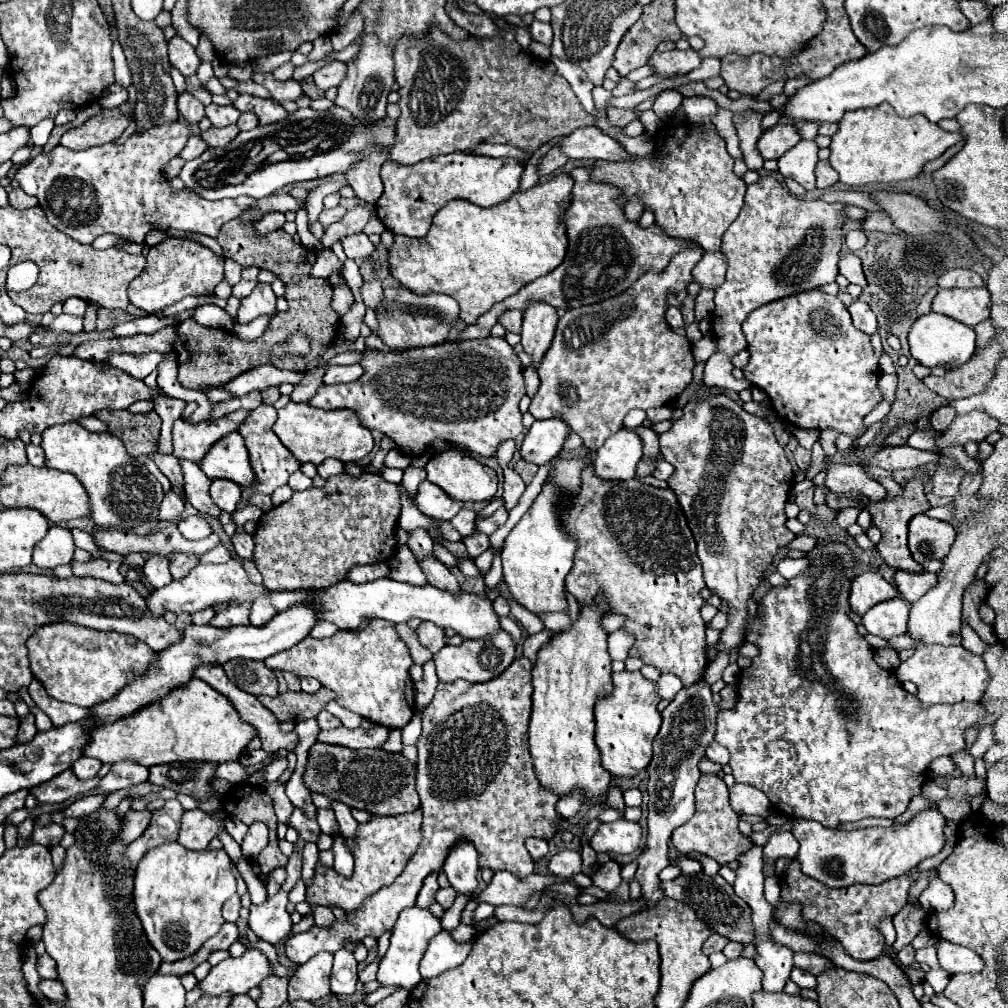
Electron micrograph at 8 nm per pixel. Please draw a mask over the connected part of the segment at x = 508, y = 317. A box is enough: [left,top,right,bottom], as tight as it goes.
[498,310,522,334]

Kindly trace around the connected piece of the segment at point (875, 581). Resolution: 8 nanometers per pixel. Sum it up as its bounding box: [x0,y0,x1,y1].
[850,572,896,616]

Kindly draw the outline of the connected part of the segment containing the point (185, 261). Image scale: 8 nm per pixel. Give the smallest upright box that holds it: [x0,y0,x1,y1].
[128,238,224,314]

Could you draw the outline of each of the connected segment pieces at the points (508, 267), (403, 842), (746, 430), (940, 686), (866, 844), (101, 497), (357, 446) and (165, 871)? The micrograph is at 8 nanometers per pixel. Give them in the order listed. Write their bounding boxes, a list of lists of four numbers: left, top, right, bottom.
[[388,174,572,324],[306,808,422,912],[660,394,794,654],[894,646,990,708],[794,810,946,888],[42,422,164,530],[272,402,374,466],[134,842,236,962]]

